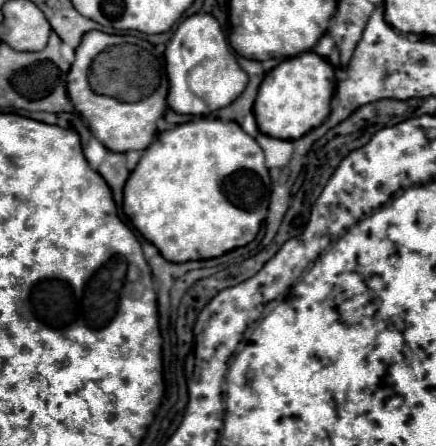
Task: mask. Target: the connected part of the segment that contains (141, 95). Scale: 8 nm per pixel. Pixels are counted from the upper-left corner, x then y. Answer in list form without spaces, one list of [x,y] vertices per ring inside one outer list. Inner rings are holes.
[[[88,31],[84,35],[68,73],[68,95],[76,111],[80,111],[94,137],[118,153],[146,149],[152,143],[156,121],[166,111],[168,87],[162,57],[154,57],[150,51],[128,43],[122,35],[102,31]]]

